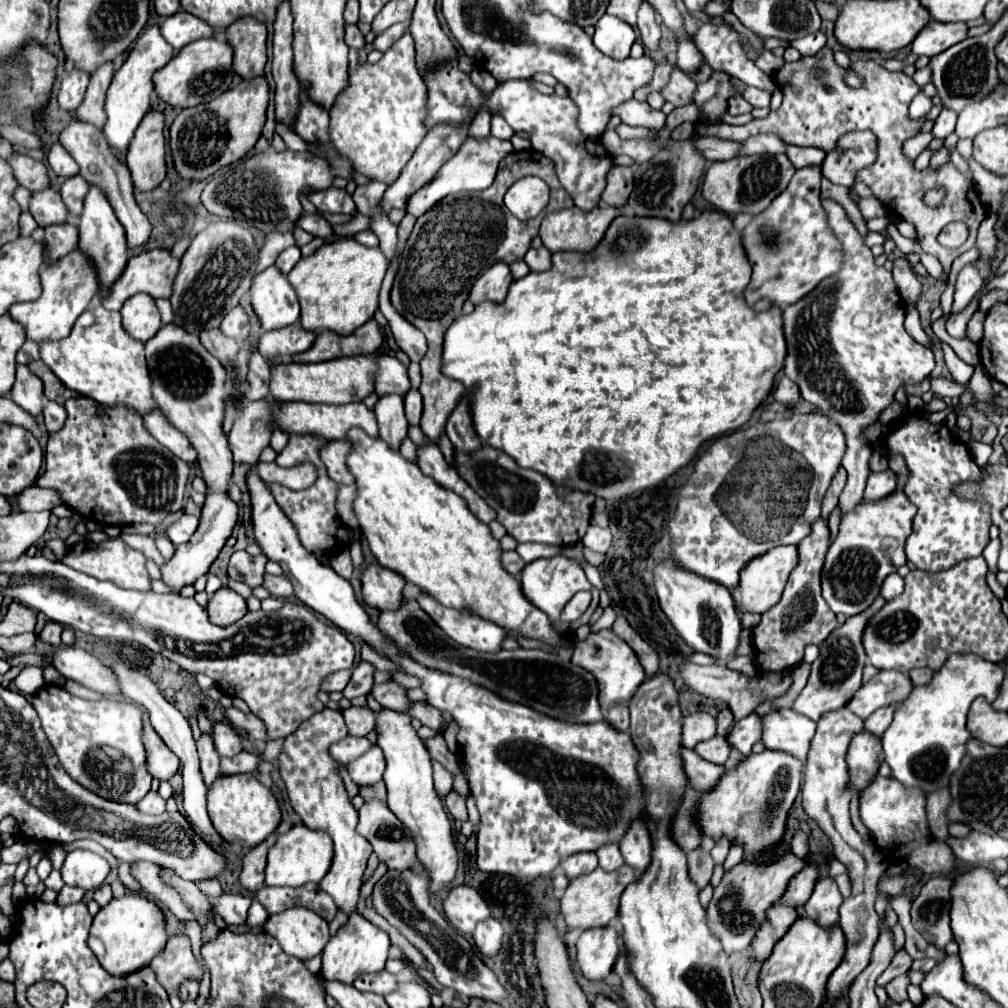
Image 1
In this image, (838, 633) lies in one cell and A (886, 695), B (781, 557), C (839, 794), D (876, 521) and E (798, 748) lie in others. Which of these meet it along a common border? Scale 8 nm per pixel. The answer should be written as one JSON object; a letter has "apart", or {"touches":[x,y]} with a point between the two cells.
{"A":{"touches":[854,693]},"B":"apart","C":{"touches":[829,710]},"D":{"touches":[864,609]},"E":{"touches":[803,714]}}

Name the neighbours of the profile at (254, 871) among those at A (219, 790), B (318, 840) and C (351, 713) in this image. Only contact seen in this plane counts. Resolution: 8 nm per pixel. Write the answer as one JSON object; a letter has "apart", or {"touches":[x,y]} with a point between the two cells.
{"A":{"touches":[261,842]},"B":{"touches":[266,859]},"C":"apart"}

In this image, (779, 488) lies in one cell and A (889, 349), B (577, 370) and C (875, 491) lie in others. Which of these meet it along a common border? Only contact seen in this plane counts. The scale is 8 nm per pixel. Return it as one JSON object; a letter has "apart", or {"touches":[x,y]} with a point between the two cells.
{"A":{"touches":[841,431]},"B":{"touches":[722,435]},"C":"apart"}

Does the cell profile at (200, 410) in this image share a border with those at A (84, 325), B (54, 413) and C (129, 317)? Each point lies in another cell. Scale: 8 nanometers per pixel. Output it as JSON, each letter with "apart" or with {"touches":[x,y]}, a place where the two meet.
{"A":{"touches":[150,376]},"B":"apart","C":{"touches":[154,335]}}

